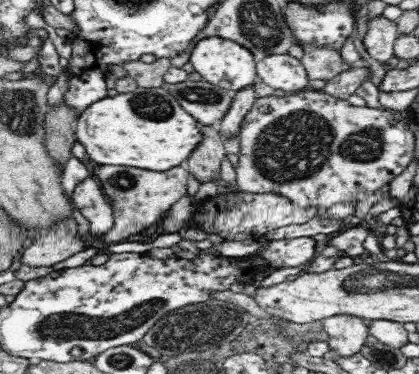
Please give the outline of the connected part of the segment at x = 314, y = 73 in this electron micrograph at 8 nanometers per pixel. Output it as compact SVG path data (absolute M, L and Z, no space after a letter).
M304 45L301 63L306 69L308 80L329 80L354 66L344 63L340 51Z

